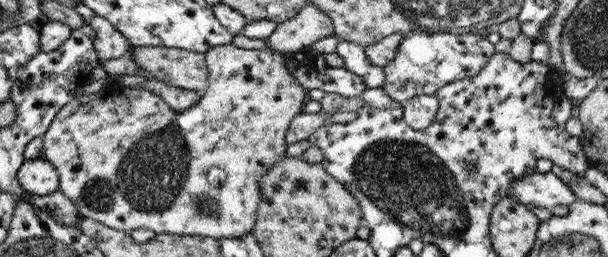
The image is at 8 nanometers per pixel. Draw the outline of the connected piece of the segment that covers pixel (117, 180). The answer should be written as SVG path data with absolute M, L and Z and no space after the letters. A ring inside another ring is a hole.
M230 43L225 45L219 45L212 47L209 51L206 51L203 54L203 61L205 64L205 68L207 69L207 83L208 87L201 93L201 97L197 103L193 104L187 109L181 110L181 112L177 112L169 108L167 104L165 104L161 97L157 97L151 93L151 91L144 91L138 87L129 87L129 91L133 93L133 97L129 97L129 109L83 109L83 103L91 103L91 95L76 96L71 102L67 103L62 107L56 114L55 117L51 120L49 127L46 129L46 132L42 135L42 153L41 158L43 160L47 160L54 168L55 173L58 175L58 190L72 203L75 204L76 210L82 215L83 218L89 218L93 221L102 223L105 227L109 227L110 229L116 231L123 231L125 233L130 233L135 229L148 229L151 230L154 234L170 234L170 235L183 235L183 236L200 236L205 238L213 238L216 240L220 240L221 238L243 238L247 233L252 231L254 227L254 219L256 216L257 204L259 203L260 198L260 187L258 183L260 182L261 176L268 171L268 167L272 166L272 163L277 163L278 159L286 153L286 143L285 143L285 132L289 122L297 115L300 111L302 111L302 101L306 98L306 91L299 86L299 83L295 81L295 78L290 74L290 71L287 71L287 68L284 64L283 55L277 54L274 51L270 51L269 49L265 50L247 50L242 48L237 48L236 46L231 45ZM211 167L217 167L217 169L223 169L225 171L225 180L223 181L223 185L218 187L213 187L207 182L207 171L211 169Z

